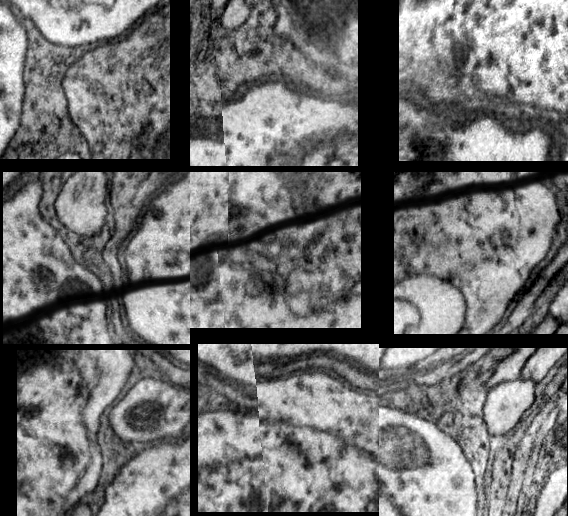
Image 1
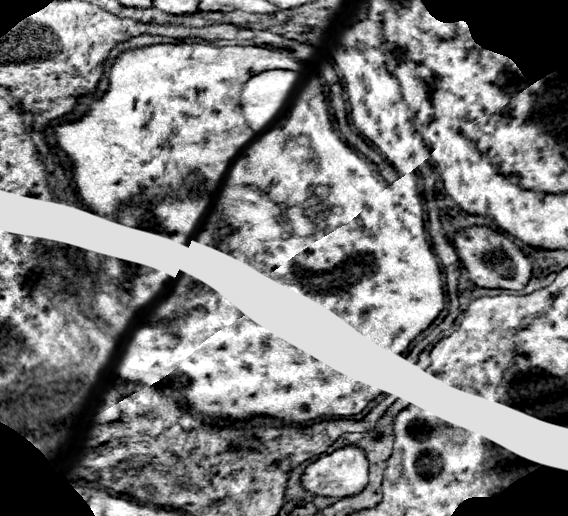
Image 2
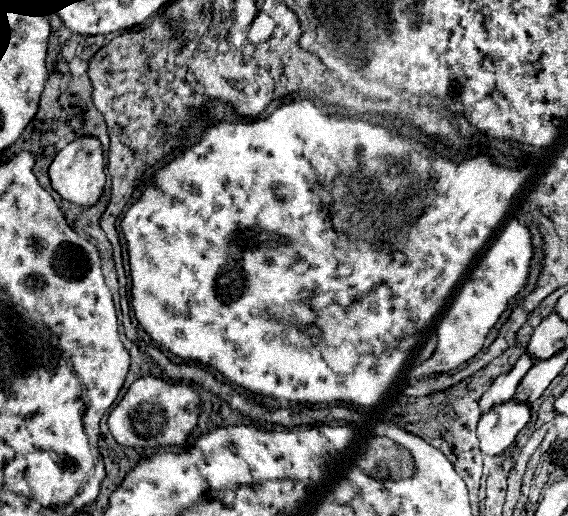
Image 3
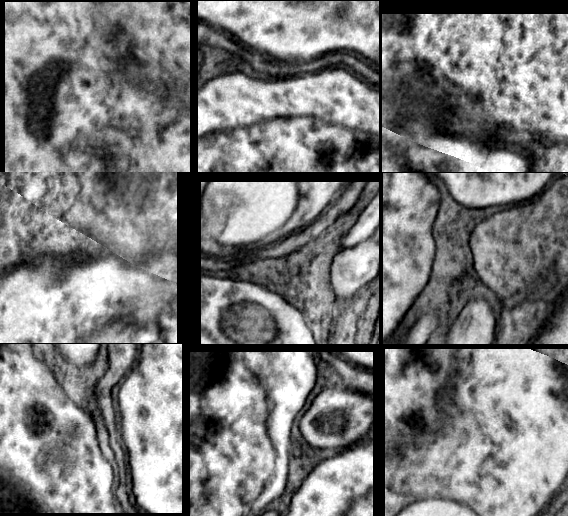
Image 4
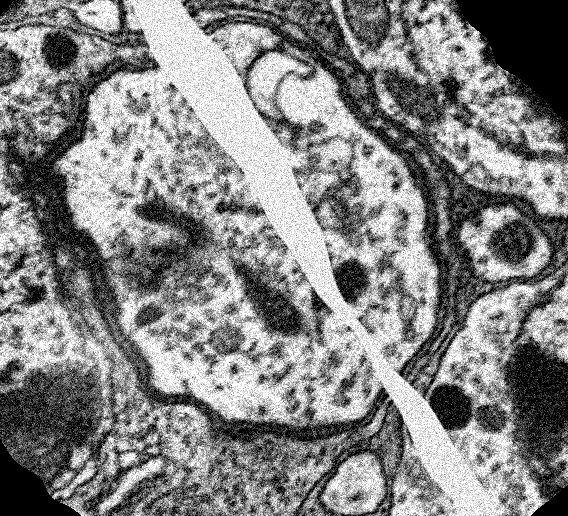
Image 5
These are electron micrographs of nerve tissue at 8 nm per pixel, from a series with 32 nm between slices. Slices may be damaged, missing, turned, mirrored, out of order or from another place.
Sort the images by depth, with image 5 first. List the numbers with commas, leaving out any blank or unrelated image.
5, 3, 1, 2, 4

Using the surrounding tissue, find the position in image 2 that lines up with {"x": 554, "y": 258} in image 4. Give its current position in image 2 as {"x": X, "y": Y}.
{"x": 217, "y": 456}

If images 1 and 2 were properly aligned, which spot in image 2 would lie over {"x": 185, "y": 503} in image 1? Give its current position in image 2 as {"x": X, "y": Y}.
{"x": 538, "y": 178}

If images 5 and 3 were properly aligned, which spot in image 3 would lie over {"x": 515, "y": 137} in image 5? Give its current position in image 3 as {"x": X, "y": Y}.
{"x": 233, "y": 501}

